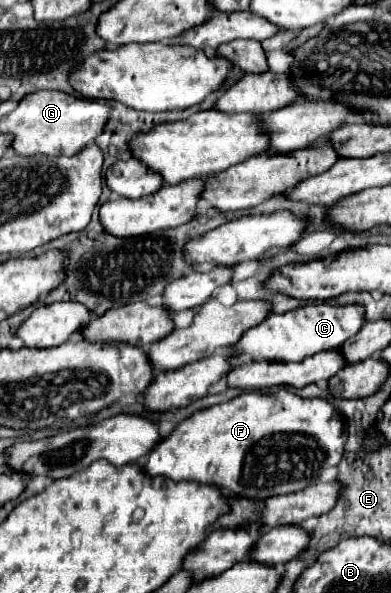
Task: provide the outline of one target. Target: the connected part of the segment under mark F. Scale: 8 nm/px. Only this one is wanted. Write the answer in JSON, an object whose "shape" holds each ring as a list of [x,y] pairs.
{"shape":[[[285,388],[273,394],[243,392],[229,402],[199,410],[183,420],[165,440],[161,440],[161,444],[151,450],[145,470],[151,476],[167,476],[171,480],[195,480],[201,484],[215,482],[215,486],[227,492],[231,490],[239,496],[265,502],[267,498],[299,492],[315,484],[325,468],[339,464],[345,442],[345,420],[325,398],[301,398]]]}

